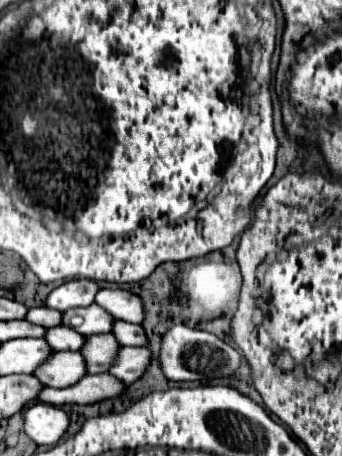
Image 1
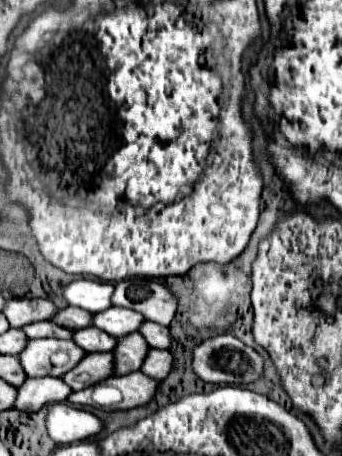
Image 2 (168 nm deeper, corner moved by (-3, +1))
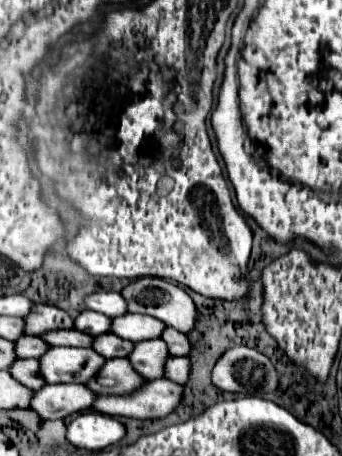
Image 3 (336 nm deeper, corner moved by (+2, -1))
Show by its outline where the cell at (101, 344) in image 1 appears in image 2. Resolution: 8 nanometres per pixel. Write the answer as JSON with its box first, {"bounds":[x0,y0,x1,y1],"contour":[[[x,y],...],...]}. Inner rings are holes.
{"bounds":[112,332,148,376],"contour":[[[132,332],[132,334],[118,338],[116,348],[112,350],[114,374],[122,376],[122,374],[130,374],[134,370],[140,370],[142,358],[146,356],[146,350],[148,350],[148,346],[138,332]]]}

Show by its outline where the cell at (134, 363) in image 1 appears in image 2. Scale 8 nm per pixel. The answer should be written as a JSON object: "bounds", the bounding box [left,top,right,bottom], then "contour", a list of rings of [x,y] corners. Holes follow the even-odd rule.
{"bounds":[140,348,172,380],"contour":[[[150,348],[140,370],[150,378],[164,380],[168,376],[168,372],[170,372],[170,366],[172,366],[172,354],[168,350]]]}

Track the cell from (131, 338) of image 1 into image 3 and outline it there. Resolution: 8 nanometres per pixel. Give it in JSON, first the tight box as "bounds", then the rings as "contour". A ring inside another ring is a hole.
{"bounds":[161,328,191,356],"contour":[[[165,328],[161,338],[167,342],[171,356],[189,356],[191,342],[189,342],[187,334],[183,334],[183,332],[175,330],[175,328]]]}

